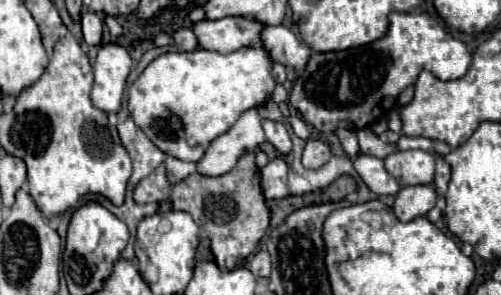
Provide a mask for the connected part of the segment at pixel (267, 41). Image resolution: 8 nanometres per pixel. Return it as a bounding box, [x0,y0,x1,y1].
[262,26,312,70]

